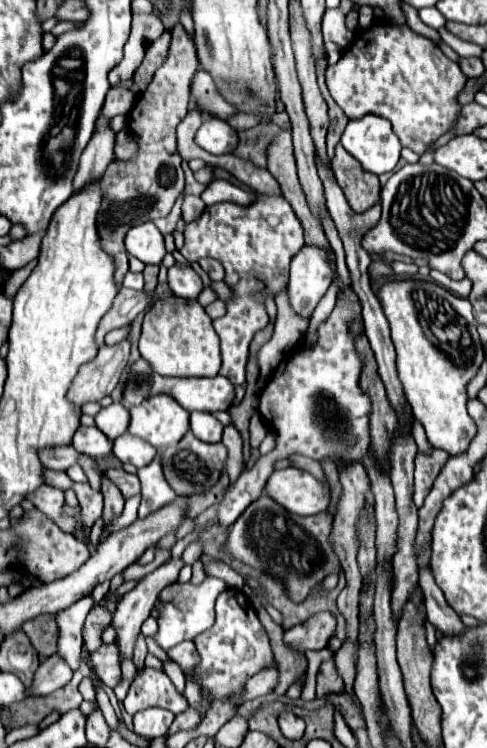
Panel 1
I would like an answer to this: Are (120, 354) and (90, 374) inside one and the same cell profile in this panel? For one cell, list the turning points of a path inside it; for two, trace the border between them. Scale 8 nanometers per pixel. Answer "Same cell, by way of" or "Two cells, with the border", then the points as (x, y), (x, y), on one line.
Same cell, by way of (106, 369)

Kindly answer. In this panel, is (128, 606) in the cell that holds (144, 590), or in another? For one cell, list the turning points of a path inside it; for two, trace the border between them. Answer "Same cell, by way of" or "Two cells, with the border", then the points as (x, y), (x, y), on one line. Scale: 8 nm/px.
Same cell, by way of (134, 596)

